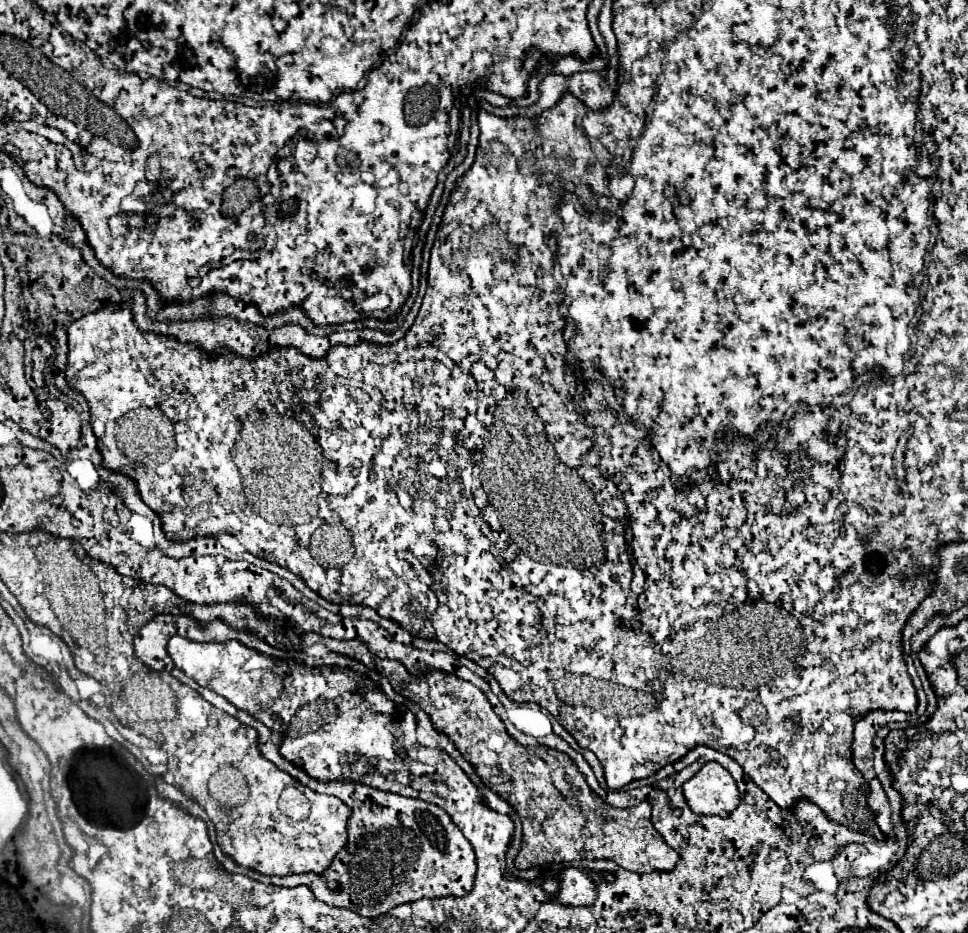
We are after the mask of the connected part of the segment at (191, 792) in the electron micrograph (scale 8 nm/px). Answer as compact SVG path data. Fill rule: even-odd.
M196 732L196 744L188 744L192 752L184 756L170 756L168 772L164 780L180 788L186 796L196 800L210 816L216 826L218 844L222 850L234 858L240 866L248 866L258 870L260 874L302 874L316 872L322 874L332 858L344 848L346 824L352 810L336 796L320 794L320 814L318 806L314 806L312 814L304 818L288 818L282 816L278 808L278 798L288 784L294 780L290 774L282 772L276 764L266 760L258 750L258 736L200 736ZM220 768L236 770L236 804L234 808L220 808L212 796L208 796L208 780Z

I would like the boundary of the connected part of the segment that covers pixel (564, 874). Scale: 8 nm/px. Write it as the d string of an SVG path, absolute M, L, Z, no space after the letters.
M568 867L562 869L556 876L560 882L560 890L555 898L558 903L570 906L590 906L594 902L596 884L586 872Z

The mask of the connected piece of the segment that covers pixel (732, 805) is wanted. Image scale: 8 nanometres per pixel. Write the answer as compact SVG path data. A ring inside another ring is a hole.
M708 762L682 789L688 805L698 815L726 818L740 804L740 792L732 774L716 762Z

